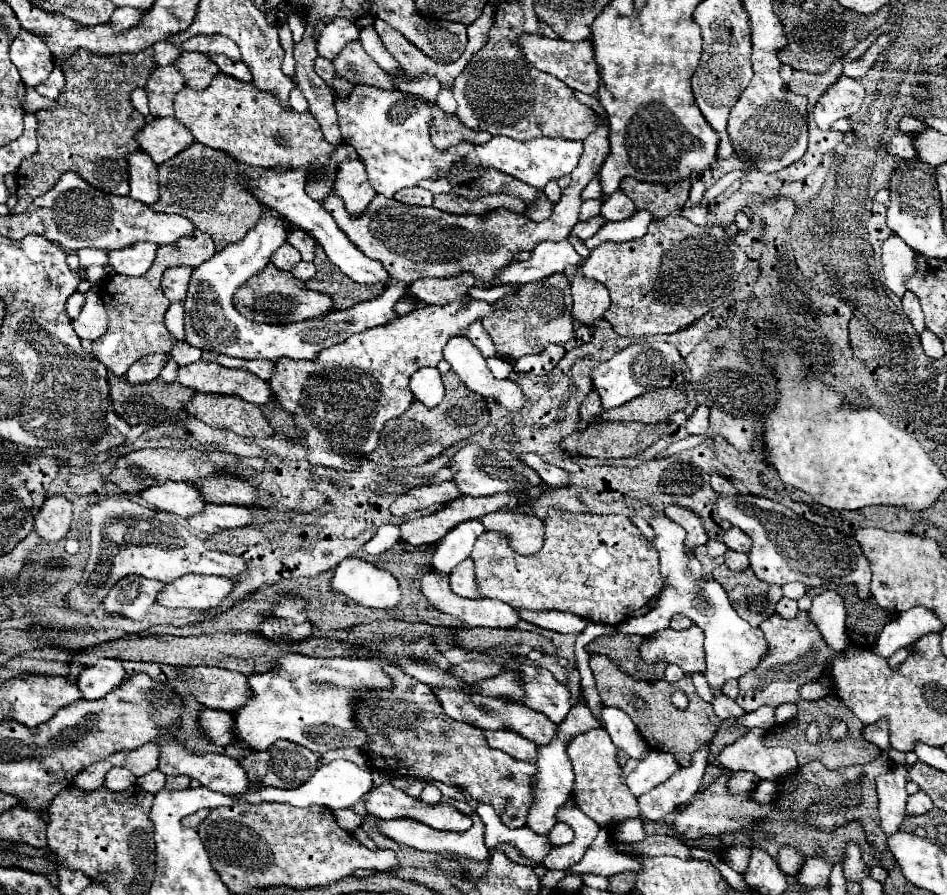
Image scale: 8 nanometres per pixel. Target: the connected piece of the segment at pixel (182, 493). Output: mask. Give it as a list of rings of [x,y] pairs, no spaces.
[[[177,482],[155,484],[153,488],[145,488],[141,490],[139,498],[147,500],[159,510],[179,514],[181,518],[189,518],[205,506],[205,500],[201,500],[201,494],[193,486]]]

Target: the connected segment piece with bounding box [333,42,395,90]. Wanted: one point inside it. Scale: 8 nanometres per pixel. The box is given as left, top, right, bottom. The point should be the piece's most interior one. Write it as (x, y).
(352, 62)

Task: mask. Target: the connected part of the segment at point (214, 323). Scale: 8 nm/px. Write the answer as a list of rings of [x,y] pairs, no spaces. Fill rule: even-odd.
[[[263,210],[261,220],[251,228],[243,240],[237,244],[229,244],[223,250],[215,252],[205,264],[197,266],[189,280],[187,298],[183,302],[185,306],[185,340],[187,344],[219,352],[235,358],[267,358],[277,362],[279,358],[291,358],[291,360],[315,360],[321,350],[335,346],[339,342],[345,342],[351,334],[365,332],[375,326],[389,324],[397,318],[395,314],[395,302],[408,291],[409,284],[395,280],[389,284],[383,292],[383,296],[373,298],[369,302],[359,302],[347,310],[333,310],[325,316],[305,320],[305,322],[293,322],[293,324],[259,324],[243,318],[235,306],[233,306],[233,292],[247,282],[251,276],[261,272],[269,262],[271,254],[287,242],[287,234],[291,232],[291,222],[285,220],[279,212]]]

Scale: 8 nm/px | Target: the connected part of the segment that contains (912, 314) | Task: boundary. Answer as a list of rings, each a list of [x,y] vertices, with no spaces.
[[[907,292],[907,294],[901,298],[901,306],[903,306],[905,316],[907,316],[907,318],[909,318],[909,322],[913,324],[915,334],[919,336],[919,334],[925,330],[925,322],[923,322],[923,312],[921,312],[919,300],[917,300],[911,292]]]

